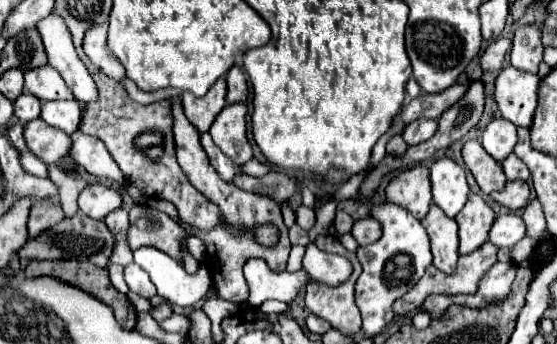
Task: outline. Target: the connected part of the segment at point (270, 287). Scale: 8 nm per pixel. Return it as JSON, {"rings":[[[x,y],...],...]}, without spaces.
{"rings":[[[250,259],[244,267],[244,275],[250,285],[250,309],[258,309],[260,303],[266,299],[288,303],[298,295],[300,287],[306,287],[308,281],[308,275],[304,271],[274,273],[262,259]]]}

